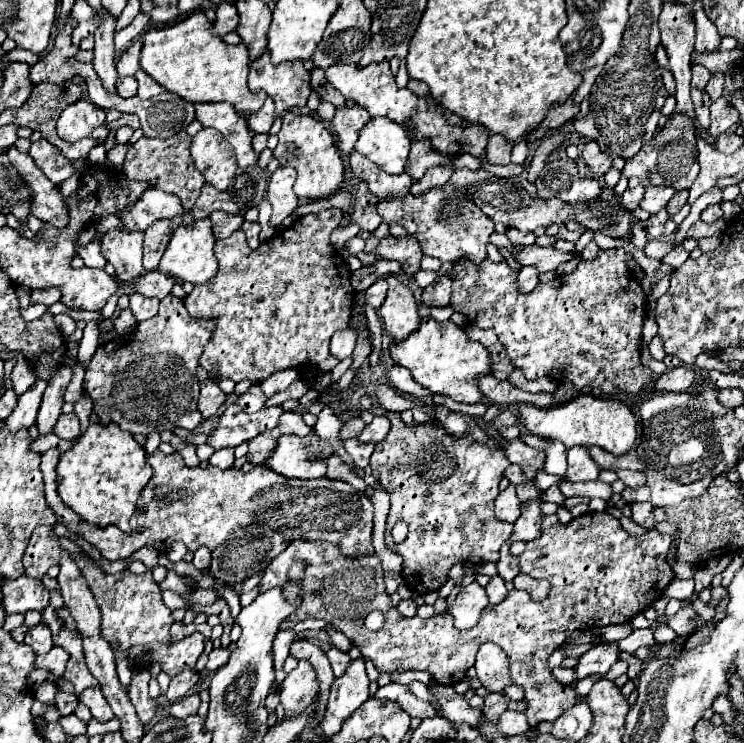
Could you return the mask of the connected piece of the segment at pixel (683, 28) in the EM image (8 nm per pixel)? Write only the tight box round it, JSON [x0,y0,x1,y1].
[660,4,716,148]

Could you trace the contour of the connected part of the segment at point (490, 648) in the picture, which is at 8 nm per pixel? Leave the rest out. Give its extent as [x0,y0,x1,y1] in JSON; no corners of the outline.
[476,644,510,692]

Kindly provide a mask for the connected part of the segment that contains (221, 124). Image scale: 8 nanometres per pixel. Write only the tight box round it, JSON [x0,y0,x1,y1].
[194,104,258,168]

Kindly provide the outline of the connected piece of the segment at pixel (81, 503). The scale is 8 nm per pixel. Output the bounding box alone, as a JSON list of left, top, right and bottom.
[56,424,152,534]

